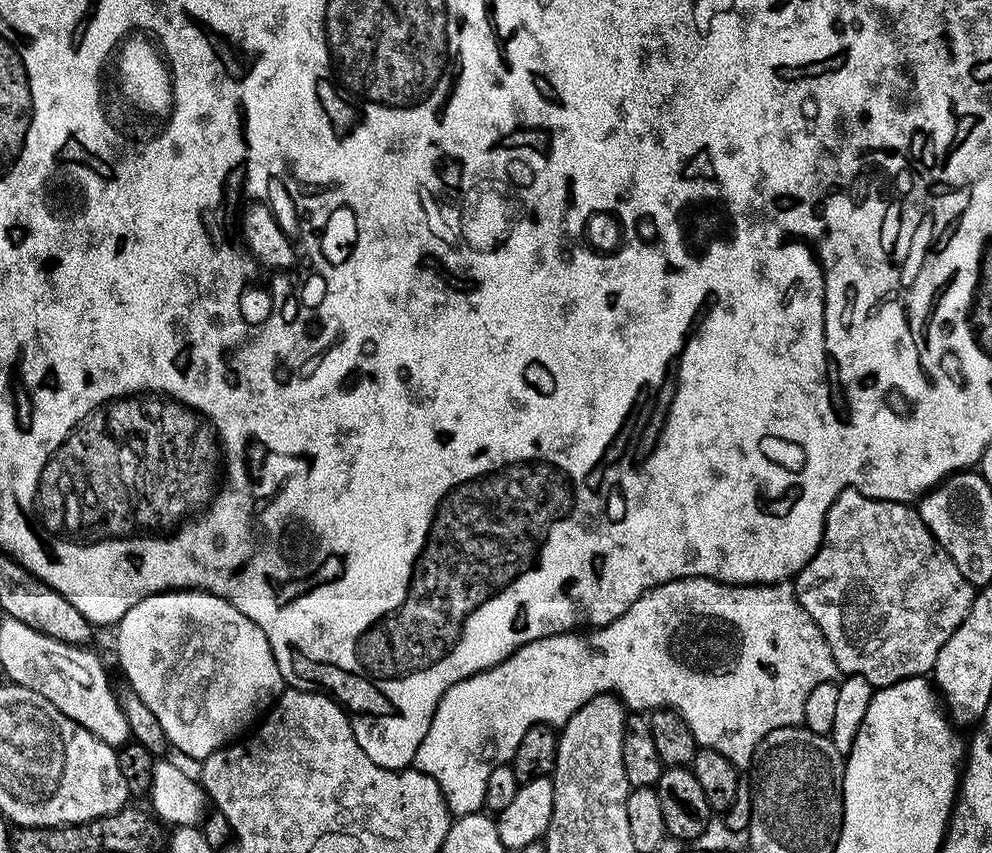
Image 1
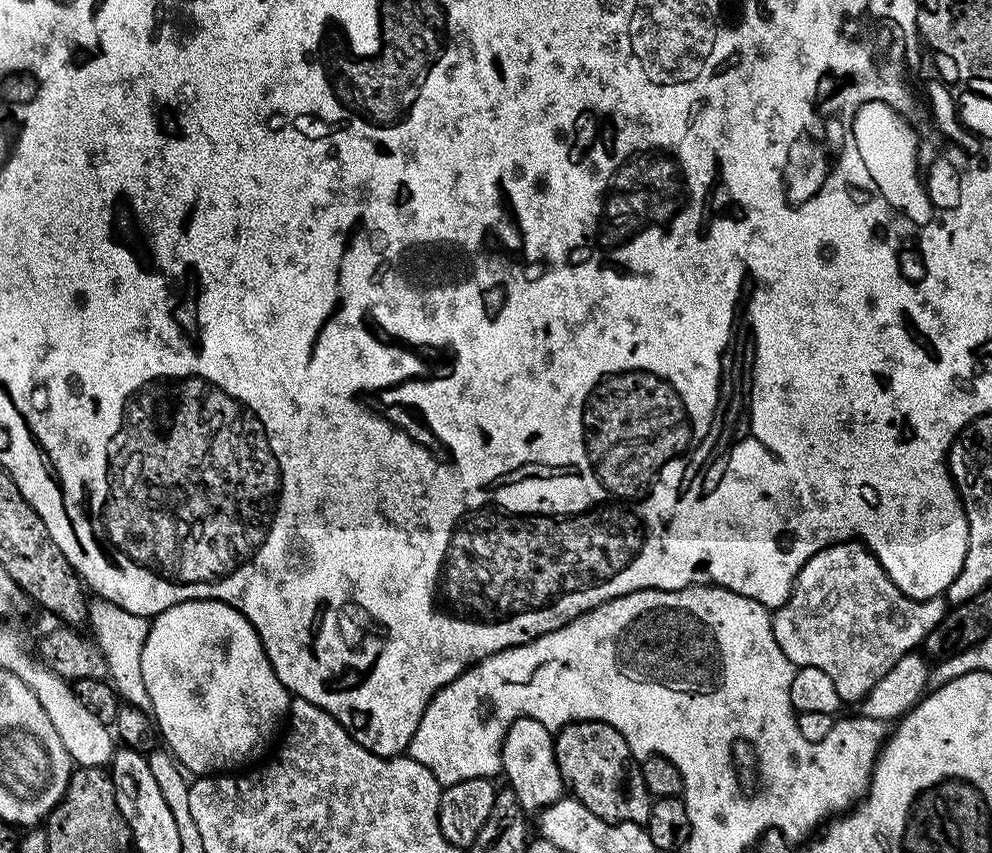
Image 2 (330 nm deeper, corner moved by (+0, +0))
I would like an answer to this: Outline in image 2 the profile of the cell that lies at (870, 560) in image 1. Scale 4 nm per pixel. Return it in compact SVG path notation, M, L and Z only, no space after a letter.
M859 542L832 544L818 550L802 566L792 583L788 601L772 612L772 629L782 654L797 668L815 666L834 681L841 701L860 702L884 674L901 663L907 652L919 649L924 639L944 620L946 604L939 596L929 600L911 600L882 570L876 557Z

